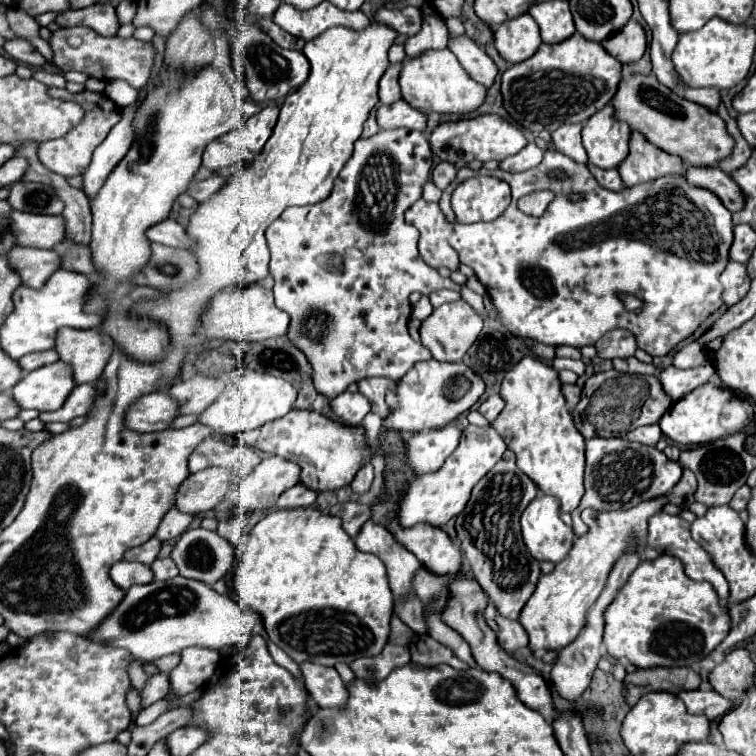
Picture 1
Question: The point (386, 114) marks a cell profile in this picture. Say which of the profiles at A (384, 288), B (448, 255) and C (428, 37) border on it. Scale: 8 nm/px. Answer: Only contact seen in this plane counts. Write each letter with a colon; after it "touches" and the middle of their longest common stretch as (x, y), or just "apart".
A: touches (403, 127)
B: apart
C: apart

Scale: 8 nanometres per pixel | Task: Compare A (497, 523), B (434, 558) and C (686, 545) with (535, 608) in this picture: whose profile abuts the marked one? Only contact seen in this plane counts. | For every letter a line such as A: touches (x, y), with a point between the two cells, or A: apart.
A: touches (529, 597)
B: apart
C: touches (646, 525)

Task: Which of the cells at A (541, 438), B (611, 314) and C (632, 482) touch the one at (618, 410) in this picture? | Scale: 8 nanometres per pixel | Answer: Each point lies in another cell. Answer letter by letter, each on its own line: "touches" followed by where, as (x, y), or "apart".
A: touches (577, 429)
B: apart
C: touches (604, 435)

